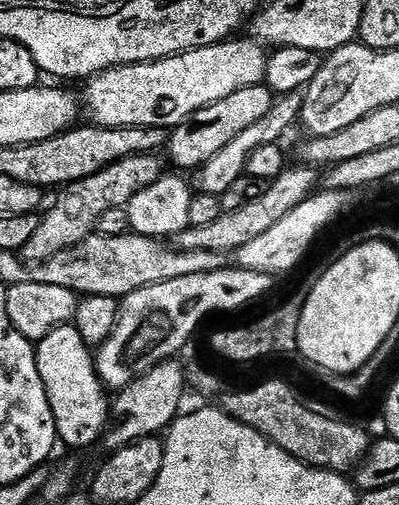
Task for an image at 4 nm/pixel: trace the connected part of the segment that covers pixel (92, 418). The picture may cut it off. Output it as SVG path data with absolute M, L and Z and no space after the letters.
M76 324L60 325L41 341L36 342L37 366L51 403L51 415L55 415L55 427L62 446L85 449L102 440L109 423L111 401L97 373L97 362L91 347L83 343Z

